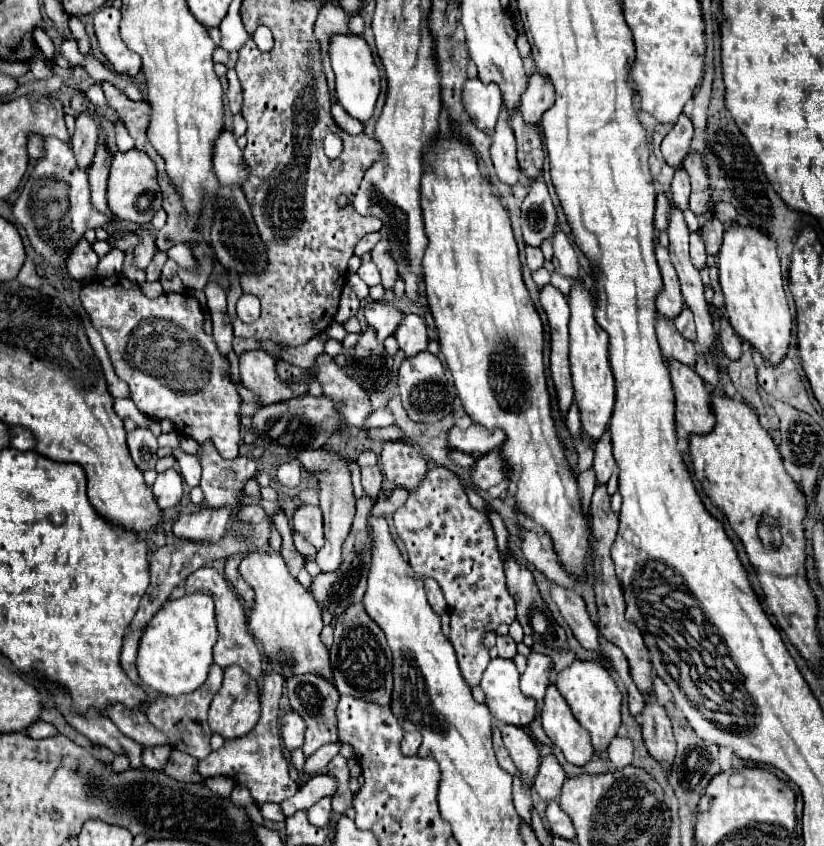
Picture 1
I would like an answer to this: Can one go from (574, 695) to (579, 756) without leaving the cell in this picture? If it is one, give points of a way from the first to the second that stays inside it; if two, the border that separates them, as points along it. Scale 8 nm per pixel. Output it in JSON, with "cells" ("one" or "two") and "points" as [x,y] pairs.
{"cells":"two","points":[[553,681],[556,683],[556,688],[562,695],[562,698],[568,703],[574,718],[580,723],[582,728],[589,732],[595,753]]}

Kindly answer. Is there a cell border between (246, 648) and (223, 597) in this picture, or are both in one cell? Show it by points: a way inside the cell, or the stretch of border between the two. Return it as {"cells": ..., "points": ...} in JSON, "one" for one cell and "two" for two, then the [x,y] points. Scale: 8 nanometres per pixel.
{"cells":"one","points":[[236,622]]}

